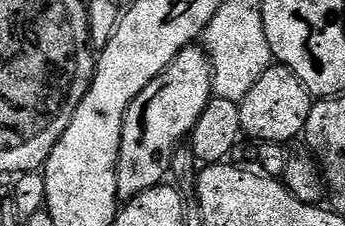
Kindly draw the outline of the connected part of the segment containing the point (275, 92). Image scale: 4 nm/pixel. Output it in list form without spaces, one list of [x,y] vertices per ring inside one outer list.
[[[272,65],[248,89],[248,93],[238,104],[240,113],[240,125],[242,126],[242,135],[258,139],[259,144],[280,143],[290,145],[294,138],[301,136],[306,130],[306,122],[310,116],[312,106],[312,96],[310,90],[300,82],[296,73],[292,73],[287,67],[281,65]]]

